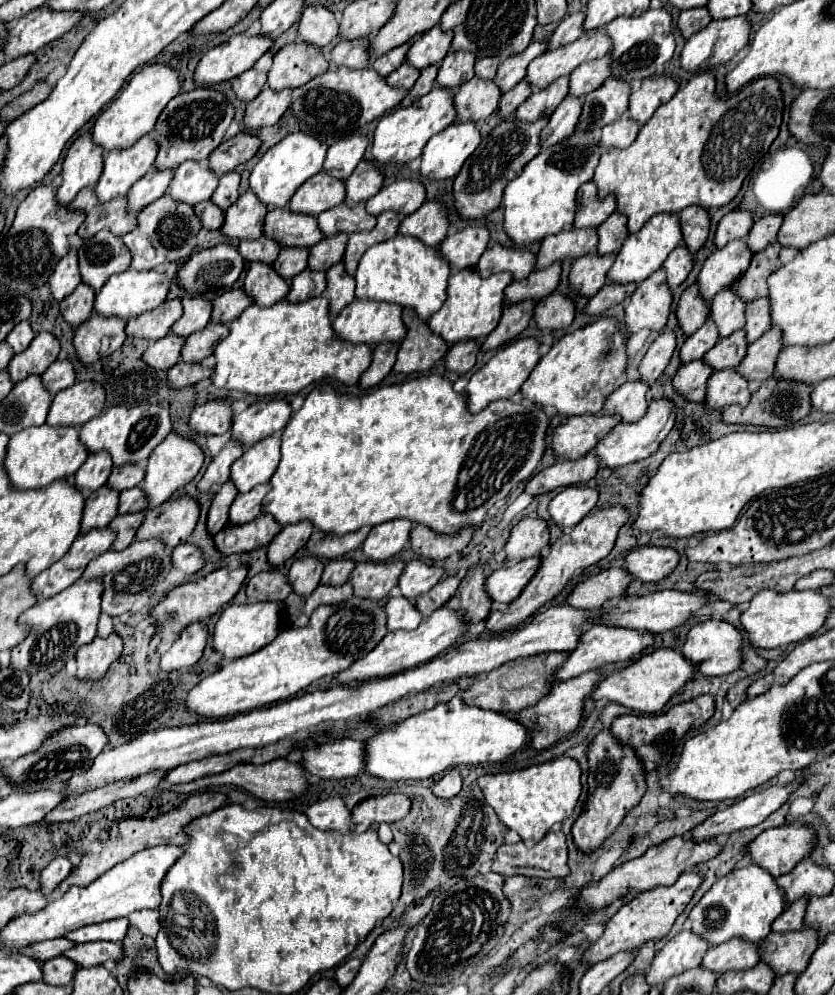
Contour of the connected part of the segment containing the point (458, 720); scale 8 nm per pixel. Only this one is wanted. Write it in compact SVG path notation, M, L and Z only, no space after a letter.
M457 693L451 701L437 703L433 709L411 715L409 719L367 739L365 769L371 775L389 781L427 779L457 765L505 761L519 749L527 747L529 741L531 731L527 731L527 727L523 727L523 723L519 723L513 715L467 705L463 703L461 693Z

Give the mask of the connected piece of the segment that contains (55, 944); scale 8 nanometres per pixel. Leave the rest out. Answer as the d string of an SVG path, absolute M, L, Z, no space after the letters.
M59 937L59 939L51 939L51 941L43 941L43 943L33 943L23 953L25 955L31 955L33 959L37 959L37 961L43 963L47 959L53 959L53 957L63 955L63 951L67 951L71 947L75 947L75 943L71 943L65 937Z

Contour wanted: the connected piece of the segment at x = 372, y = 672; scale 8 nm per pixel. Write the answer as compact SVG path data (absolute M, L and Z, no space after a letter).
M445 607L437 609L429 619L421 621L421 625L415 631L393 631L387 633L373 651L369 651L363 659L357 659L355 663L351 663L351 667L327 677L329 683L337 683L337 685L357 685L363 681L371 681L371 679L383 679L383 677L391 677L395 673L407 671L411 667L417 667L425 661L431 661L433 657L441 655L447 647L451 647L457 637L461 637L463 633L467 633L467 625L463 623L461 615L455 615L453 611L447 611Z

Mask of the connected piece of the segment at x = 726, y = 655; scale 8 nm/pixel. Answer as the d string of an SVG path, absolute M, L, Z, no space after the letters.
M709 619L703 623L697 623L683 645L683 655L691 659L693 663L699 663L701 675L725 675L741 667L743 663L743 635L739 629L735 629L731 623L723 619Z

